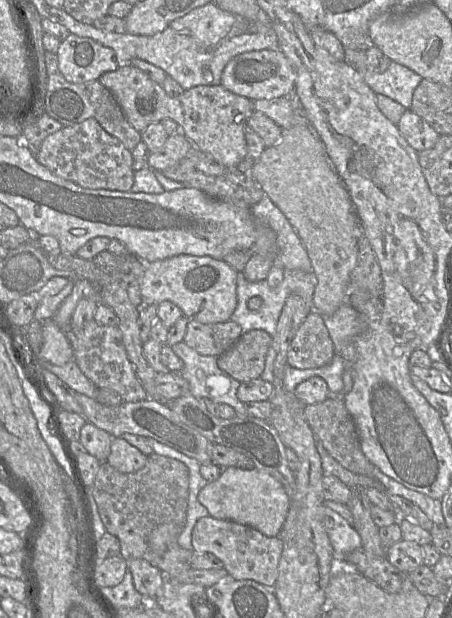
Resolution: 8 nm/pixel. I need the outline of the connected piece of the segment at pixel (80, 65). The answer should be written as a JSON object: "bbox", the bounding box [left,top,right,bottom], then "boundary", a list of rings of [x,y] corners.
{"bbox":[57,33,119,83],"boundary":[[[70,33],[63,40],[57,51],[58,67],[64,78],[71,83],[84,83],[99,79],[109,71],[115,71],[119,67],[119,61],[115,51],[89,37],[79,37]]]}

